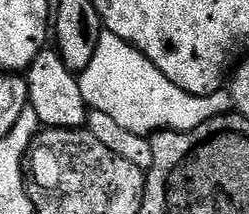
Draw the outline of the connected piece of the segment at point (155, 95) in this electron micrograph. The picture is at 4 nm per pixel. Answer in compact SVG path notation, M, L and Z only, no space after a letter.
M104 30L101 41L97 41L93 61L89 61L84 71L78 72L77 78L90 110L109 113L117 125L138 135L150 137L156 131L197 129L197 125L205 125L205 121L232 110L230 90L220 89L209 96L185 93L185 89L173 85L145 53L109 30Z

